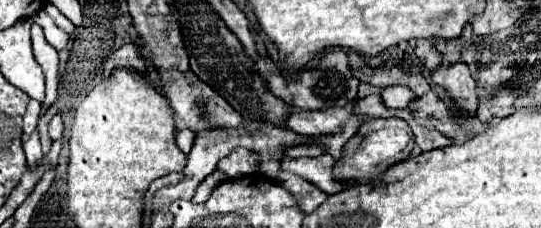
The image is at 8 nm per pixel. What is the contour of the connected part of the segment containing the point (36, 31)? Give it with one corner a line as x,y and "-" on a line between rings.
38,24
31,26
31,43
34,48
34,58
44,70
46,76
46,98
42,102
42,116
48,112
48,108
56,100
56,84
58,84
58,52
54,46
50,46
44,38
43,30

